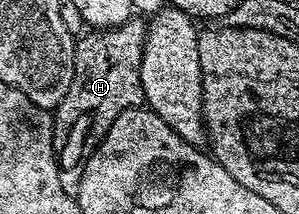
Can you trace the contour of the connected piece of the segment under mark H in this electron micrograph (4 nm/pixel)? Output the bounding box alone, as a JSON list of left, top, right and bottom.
[53,17,147,196]

